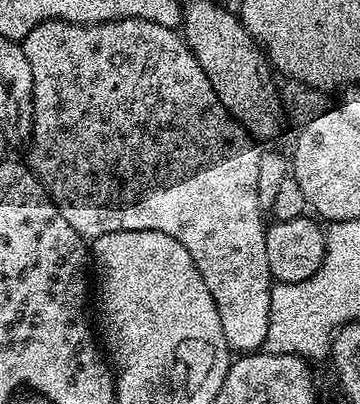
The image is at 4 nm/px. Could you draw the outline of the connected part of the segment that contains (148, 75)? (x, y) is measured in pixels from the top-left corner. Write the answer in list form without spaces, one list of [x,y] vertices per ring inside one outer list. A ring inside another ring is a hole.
[[[119,18],[93,26],[55,20],[43,22],[22,39],[22,45],[33,77],[34,128],[31,145],[27,147],[26,162],[48,189],[48,195],[54,200],[58,212],[66,216],[70,228],[74,228],[74,232],[78,232],[85,240],[97,238],[106,232],[166,232],[166,236],[174,236],[174,240],[181,242],[186,252],[190,252],[202,280],[206,280],[206,288],[210,288],[210,296],[214,296],[218,320],[222,320],[222,332],[229,347],[236,352],[259,351],[270,328],[270,300],[274,285],[270,260],[266,260],[266,214],[260,209],[258,200],[258,160],[262,150],[256,147],[259,146],[257,139],[243,130],[222,100],[218,100],[210,80],[206,80],[206,72],[202,72],[202,64],[198,64],[196,53],[173,27],[141,18]]]

